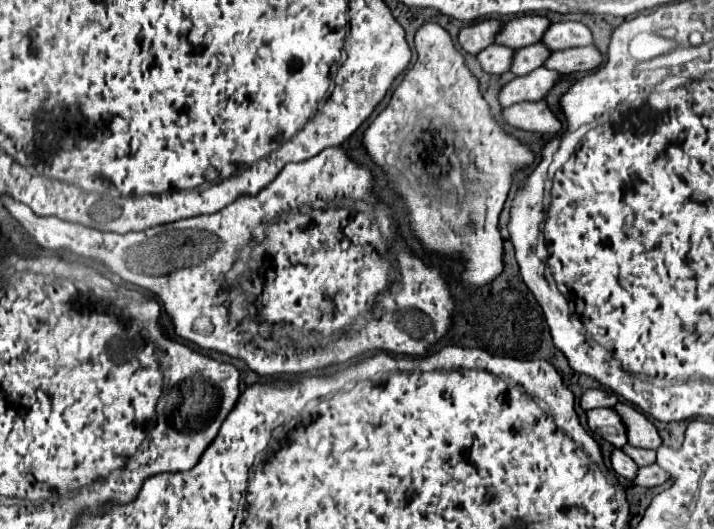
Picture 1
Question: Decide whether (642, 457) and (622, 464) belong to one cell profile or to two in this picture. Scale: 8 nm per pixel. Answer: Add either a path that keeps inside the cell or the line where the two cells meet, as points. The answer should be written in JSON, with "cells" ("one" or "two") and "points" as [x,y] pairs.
{"cells":"two","points":[[622,449],[623,452],[625,452],[625,454],[629,456],[629,458],[632,458],[635,461],[635,464],[637,464],[638,467]]}

